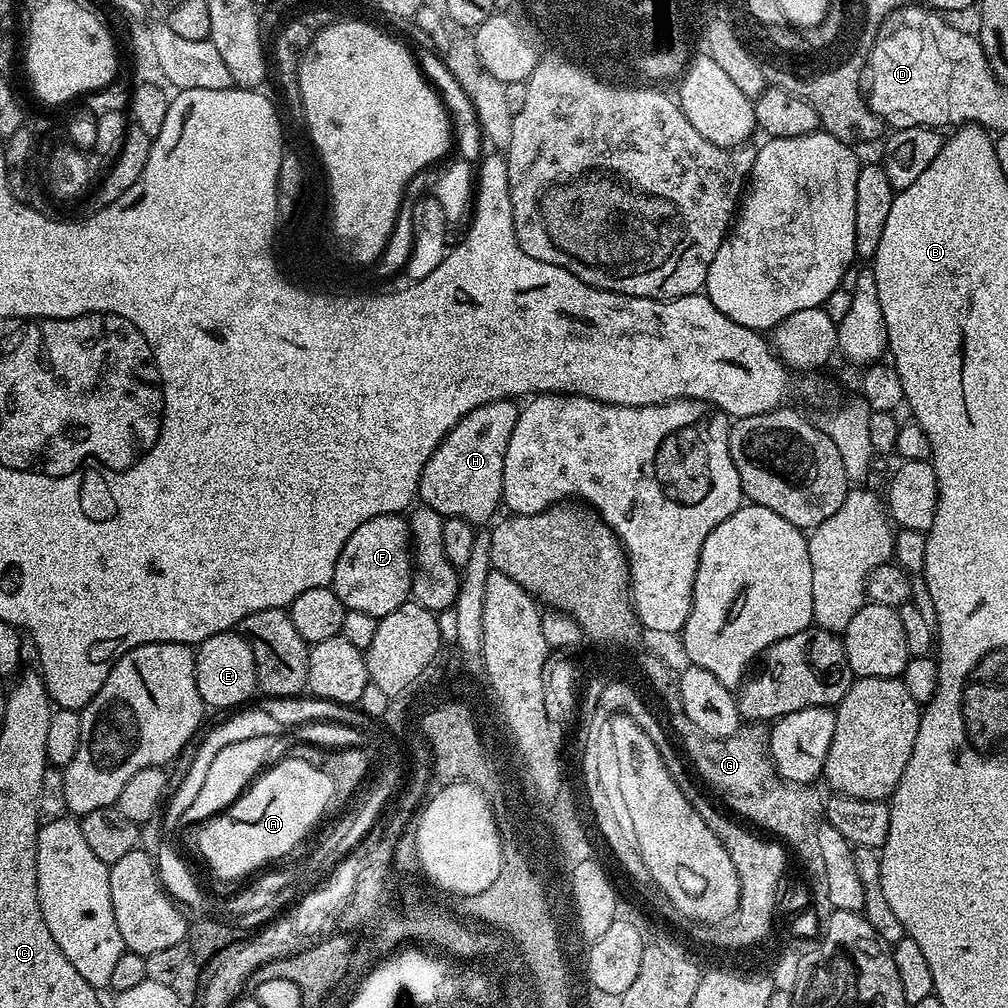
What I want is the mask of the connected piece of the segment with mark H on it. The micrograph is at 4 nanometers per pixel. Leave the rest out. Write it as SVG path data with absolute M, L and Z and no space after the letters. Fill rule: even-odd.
M491 400L470 410L470 414L462 417L445 434L444 441L434 450L434 454L430 454L420 475L419 499L434 510L438 510L438 514L445 518L453 516L462 518L474 526L487 525L497 515L495 514L496 507L498 509L501 507L504 498L502 474L504 473L506 446L510 446L510 434L514 434L514 426L519 417L520 408L516 400Z

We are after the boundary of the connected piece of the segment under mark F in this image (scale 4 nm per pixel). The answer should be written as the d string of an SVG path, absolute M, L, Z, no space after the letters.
M403 515L379 516L362 522L342 546L338 566L330 585L345 609L362 610L377 618L398 610L409 603L412 590L412 550L408 534L408 521Z

